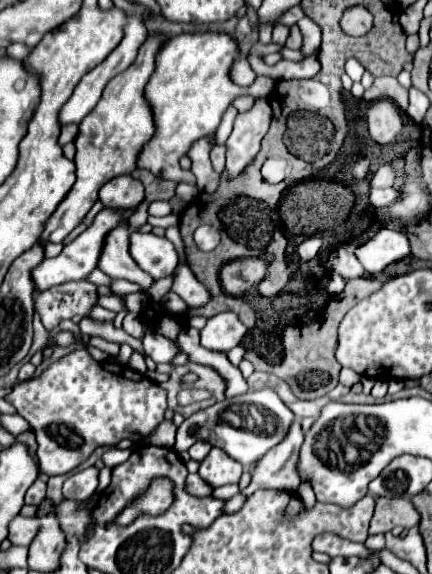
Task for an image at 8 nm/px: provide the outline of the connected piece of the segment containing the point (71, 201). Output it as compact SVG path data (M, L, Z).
M161 33L149 35L141 45L141 49L137 51L135 61L105 87L101 101L79 123L79 135L73 141L77 147L77 155L75 155L77 181L69 191L69 195L59 203L57 211L47 221L39 241L61 243L93 207L99 189L113 177L129 175L137 167L139 151L145 147L145 143L149 143L149 139L153 139L153 131L155 131L153 111L149 107L149 101L145 99L145 85L155 71L155 57L165 41L167 37Z

